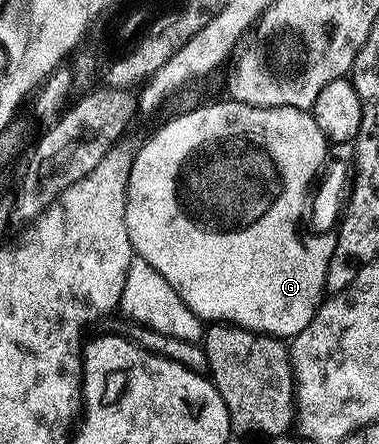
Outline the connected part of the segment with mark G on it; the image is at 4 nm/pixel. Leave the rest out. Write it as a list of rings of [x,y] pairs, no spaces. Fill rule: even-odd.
[[[224,99],[215,101],[212,105],[199,105],[188,113],[177,114],[172,121],[165,122],[144,145],[138,146],[133,159],[133,171],[129,171],[125,231],[129,231],[129,243],[134,256],[145,259],[145,263],[149,263],[153,271],[158,271],[169,282],[169,287],[173,287],[173,291],[181,295],[185,307],[189,307],[189,311],[196,313],[205,323],[226,323],[280,339],[295,337],[301,331],[305,331],[305,327],[309,327],[313,315],[325,300],[329,259],[333,259],[333,247],[337,247],[334,232],[312,232],[307,238],[299,234],[299,224],[304,224],[305,214],[309,209],[309,190],[320,176],[328,157],[327,137],[321,131],[321,127],[317,127],[317,123],[306,109],[283,106],[259,107]]]

